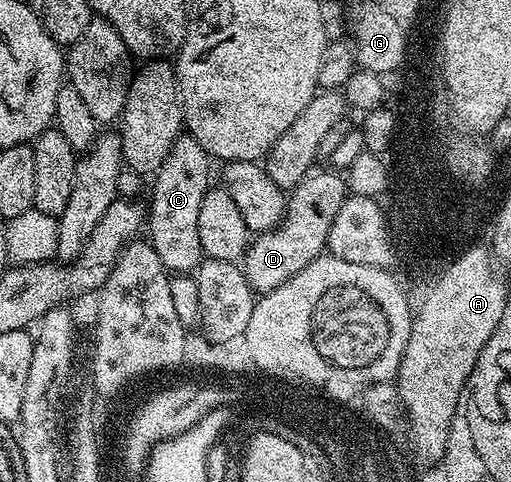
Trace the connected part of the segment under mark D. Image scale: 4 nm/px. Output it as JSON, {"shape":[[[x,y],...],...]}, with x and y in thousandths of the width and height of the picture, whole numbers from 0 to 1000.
{"shape":[[[624,355],[603,357],[583,386],[568,392],[562,442],[554,446],[552,461],[524,481],[505,483],[485,506],[472,554],[501,608],[530,606],[542,593],[566,585],[573,568],[597,560],[605,544],[634,529],[652,452],[659,452],[659,436],[667,436],[679,415],[683,392],[677,371],[661,355]]]}

